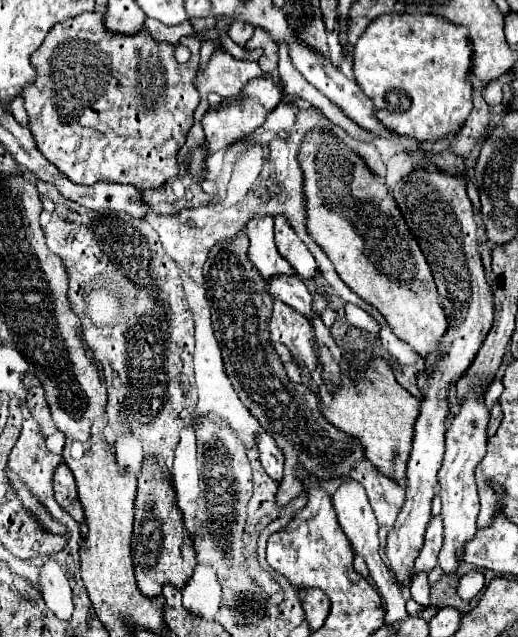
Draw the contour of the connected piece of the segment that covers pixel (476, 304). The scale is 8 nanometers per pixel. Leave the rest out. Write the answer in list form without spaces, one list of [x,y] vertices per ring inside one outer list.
[[[414,169],[392,189],[392,197],[398,203],[400,213],[404,215],[414,239],[418,241],[432,269],[450,323],[446,335],[440,341],[440,347],[426,359],[426,371],[418,375],[418,387],[422,391],[422,411],[416,419],[414,427],[416,433],[412,443],[412,453],[408,459],[406,503],[398,515],[394,529],[388,535],[388,545],[386,545],[386,555],[390,559],[390,567],[396,573],[396,579],[400,583],[406,583],[412,575],[414,559],[424,543],[424,531],[430,521],[430,503],[436,493],[436,473],[442,465],[446,419],[450,413],[446,393],[450,381],[460,377],[476,357],[482,341],[486,339],[492,327],[494,311],[492,311],[492,293],[486,283],[484,267],[476,249],[478,225],[474,221],[472,203],[466,195],[466,181],[462,177],[446,175],[440,171]]]

